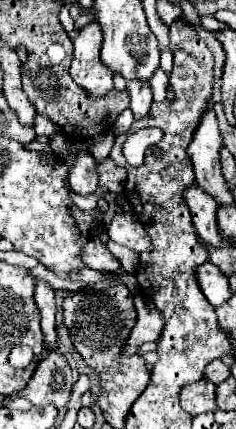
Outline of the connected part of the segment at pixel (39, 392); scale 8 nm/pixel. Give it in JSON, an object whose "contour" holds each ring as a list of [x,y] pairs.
{"contour":[[[60,349],[48,351],[46,359],[42,359],[30,379],[30,383],[16,393],[18,397],[28,399],[32,405],[46,407],[64,407],[72,393],[72,367],[68,365],[66,357]]]}

